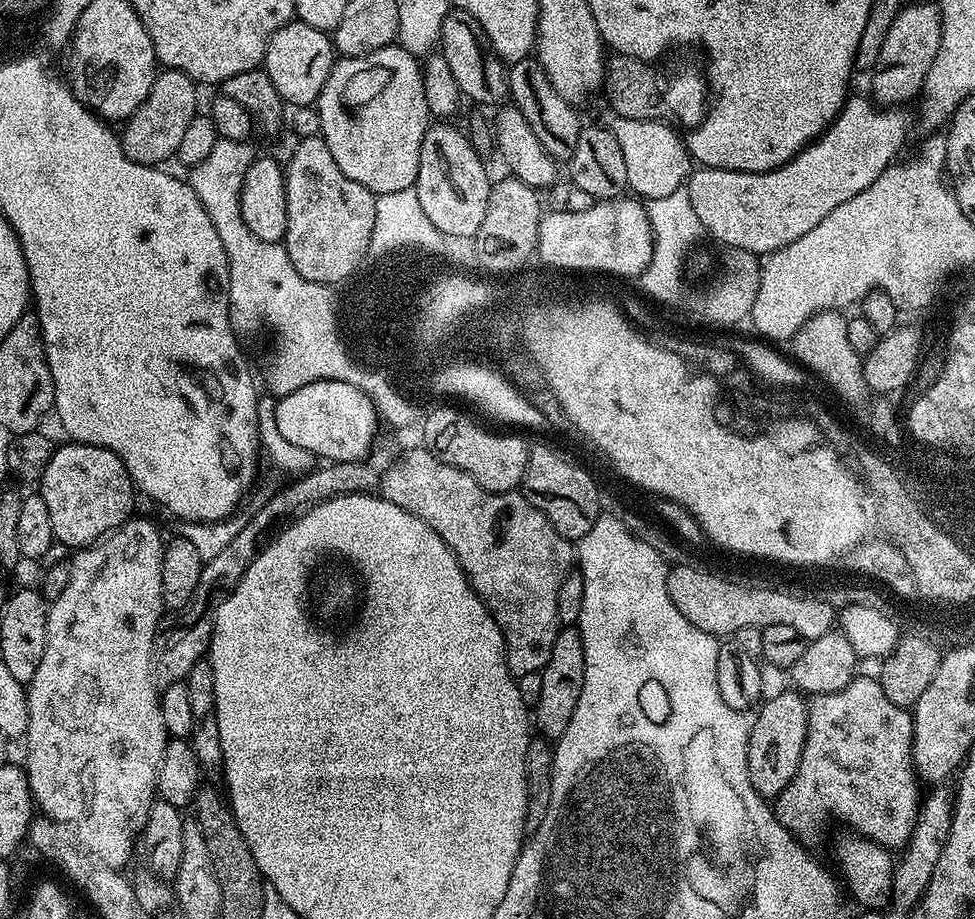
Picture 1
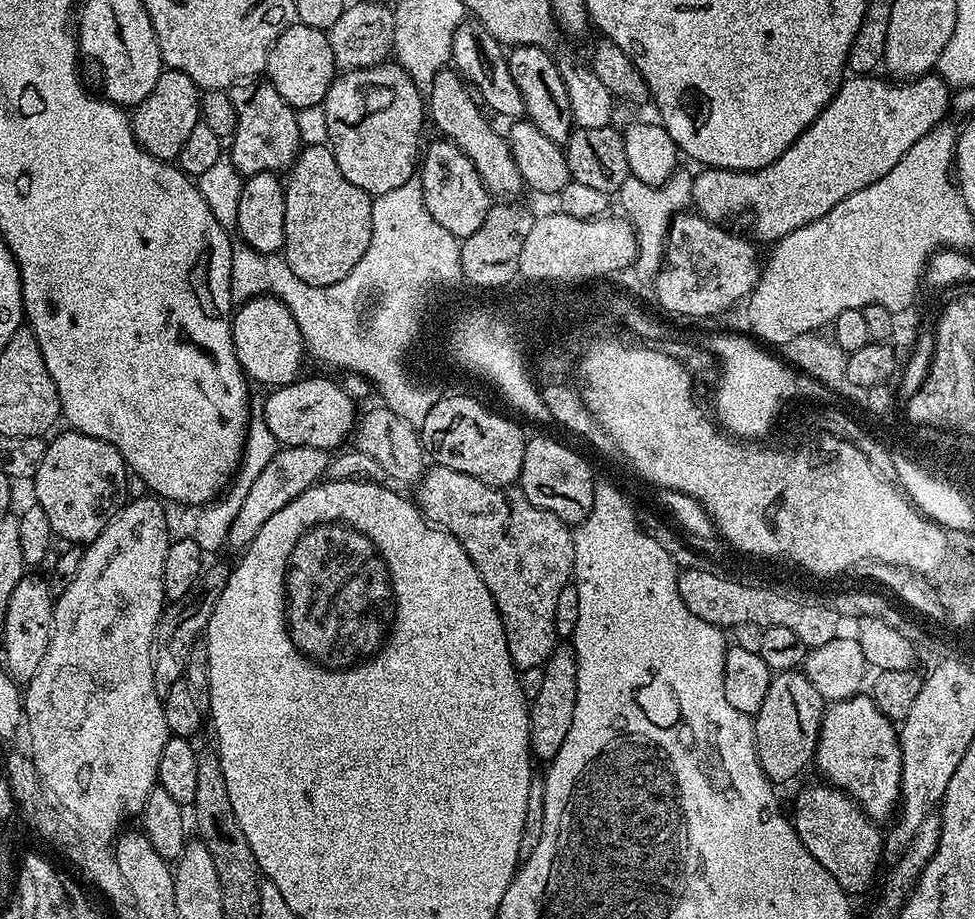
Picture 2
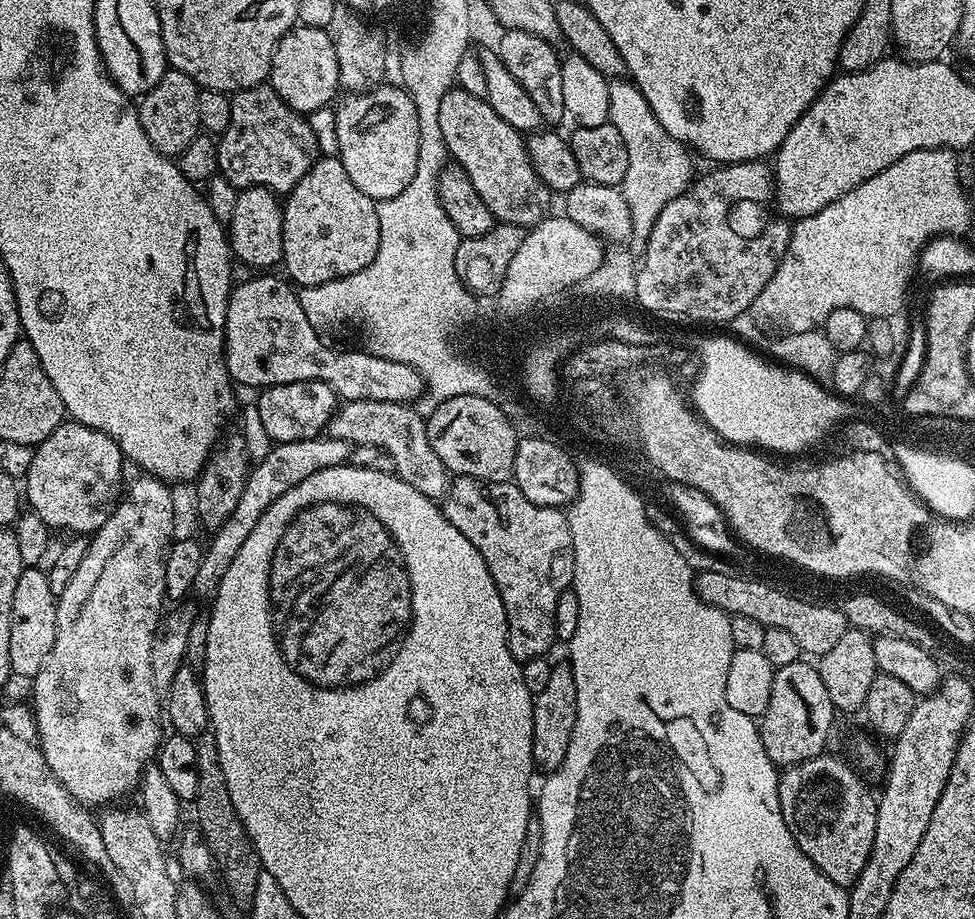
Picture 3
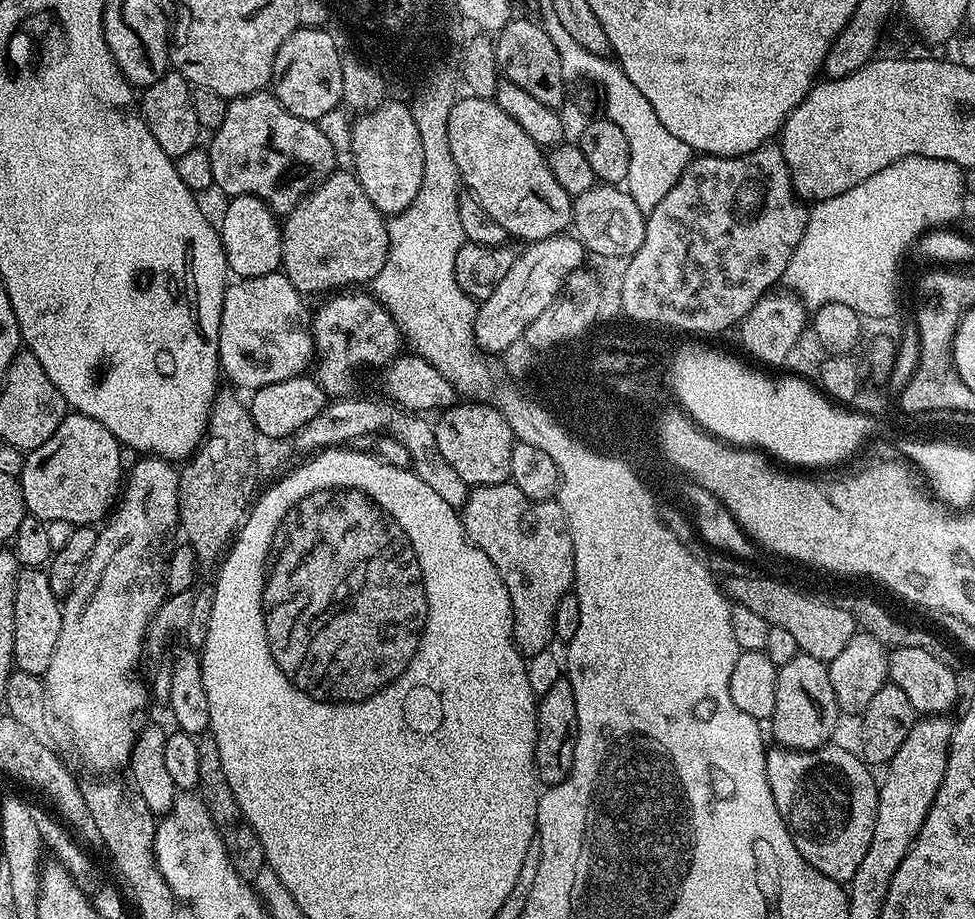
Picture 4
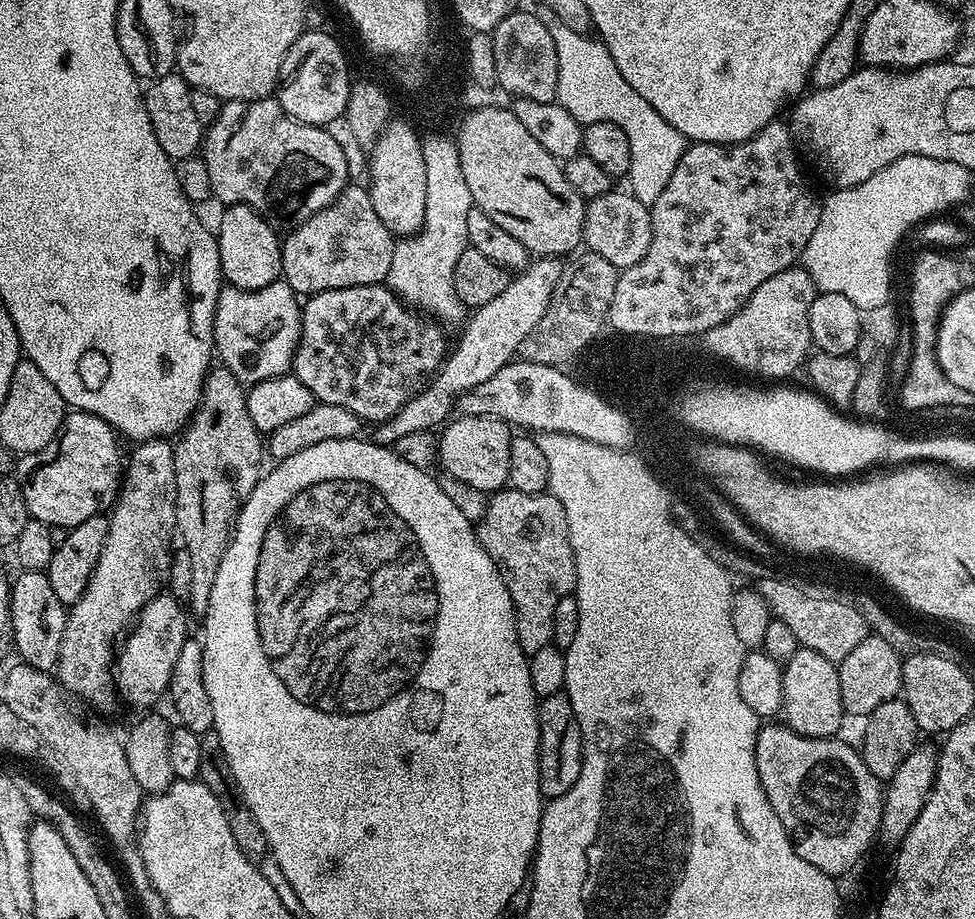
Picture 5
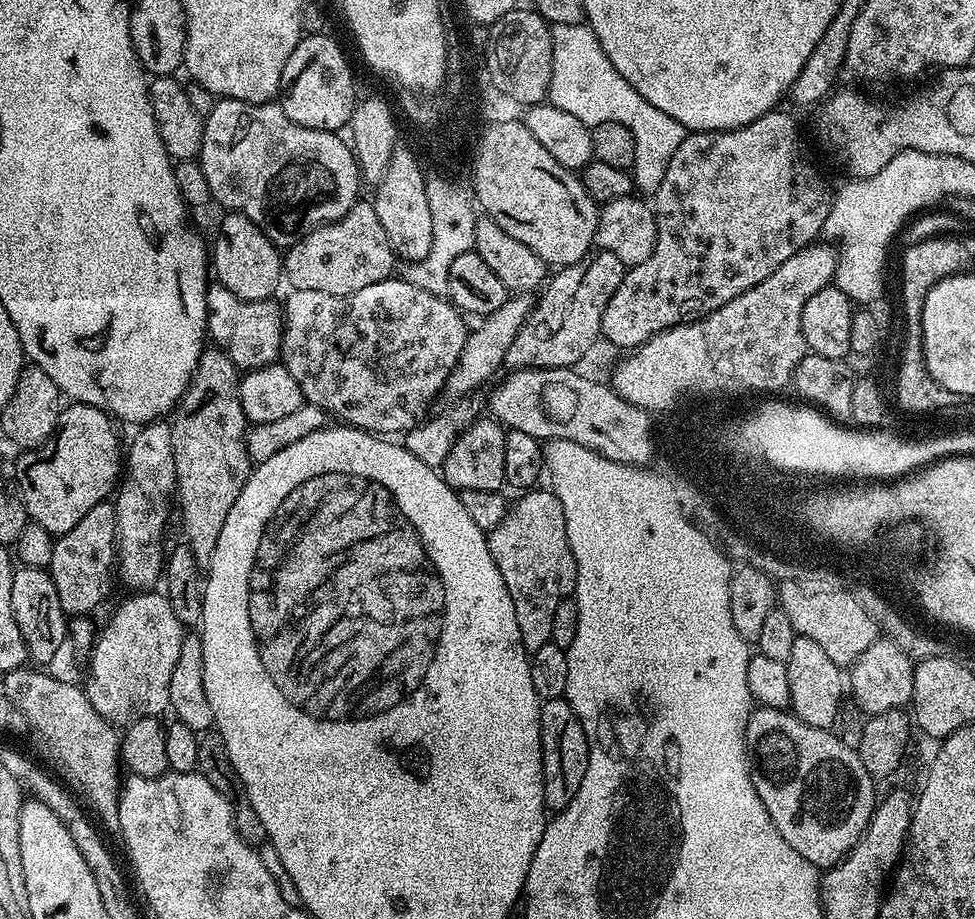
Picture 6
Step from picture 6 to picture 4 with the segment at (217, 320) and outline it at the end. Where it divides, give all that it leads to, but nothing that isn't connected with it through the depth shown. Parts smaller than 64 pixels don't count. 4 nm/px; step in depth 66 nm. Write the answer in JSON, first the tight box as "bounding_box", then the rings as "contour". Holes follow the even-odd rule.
{"bounding_box":[218,271,316,390],"contour":[[[283,271],[262,274],[262,278],[237,279],[224,289],[222,318],[218,326],[218,354],[221,373],[237,389],[255,390],[262,386],[274,386],[274,382],[286,382],[286,378],[303,376],[313,363],[316,347],[312,341],[310,308],[304,305],[305,297],[290,282]]]}

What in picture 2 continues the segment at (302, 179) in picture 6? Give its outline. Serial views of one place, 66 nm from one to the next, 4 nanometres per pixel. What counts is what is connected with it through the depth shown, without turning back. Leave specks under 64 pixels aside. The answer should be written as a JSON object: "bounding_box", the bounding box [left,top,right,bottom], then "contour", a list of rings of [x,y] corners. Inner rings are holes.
{"bounding_box":[227,78,302,178],"contour":[[[267,78],[244,80],[227,89],[227,93],[236,115],[236,129],[230,137],[230,159],[240,175],[247,178],[263,172],[280,174],[291,169],[302,147],[297,109],[284,101]]]}

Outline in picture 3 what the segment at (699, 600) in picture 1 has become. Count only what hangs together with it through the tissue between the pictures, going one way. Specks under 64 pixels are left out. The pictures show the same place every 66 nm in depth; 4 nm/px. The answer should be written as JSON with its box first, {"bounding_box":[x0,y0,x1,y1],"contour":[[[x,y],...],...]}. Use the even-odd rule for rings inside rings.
{"bounding_box":[695,572,850,657],"contour":[[[730,572],[699,573],[695,577],[696,593],[710,606],[727,612],[729,617],[754,618],[754,622],[762,622],[765,628],[777,628],[794,634],[794,638],[798,638],[801,653],[809,657],[824,656],[826,650],[834,647],[850,627],[848,620],[830,606],[811,604],[802,601],[801,598],[790,598],[789,595],[782,594],[781,590],[772,591],[760,584],[730,580],[730,575]]]}

